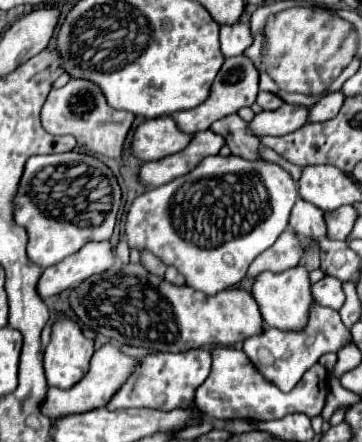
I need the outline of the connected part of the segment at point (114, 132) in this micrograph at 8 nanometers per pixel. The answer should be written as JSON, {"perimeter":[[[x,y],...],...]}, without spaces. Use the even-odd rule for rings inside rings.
{"perimeter":[[[71,79],[61,89],[51,89],[43,109],[41,109],[41,125],[51,135],[73,135],[77,139],[77,147],[83,147],[91,153],[105,155],[109,159],[117,159],[121,163],[123,145],[127,133],[133,125],[135,115],[129,111],[117,111],[109,107],[105,95],[101,93],[99,85],[85,79]]]}

